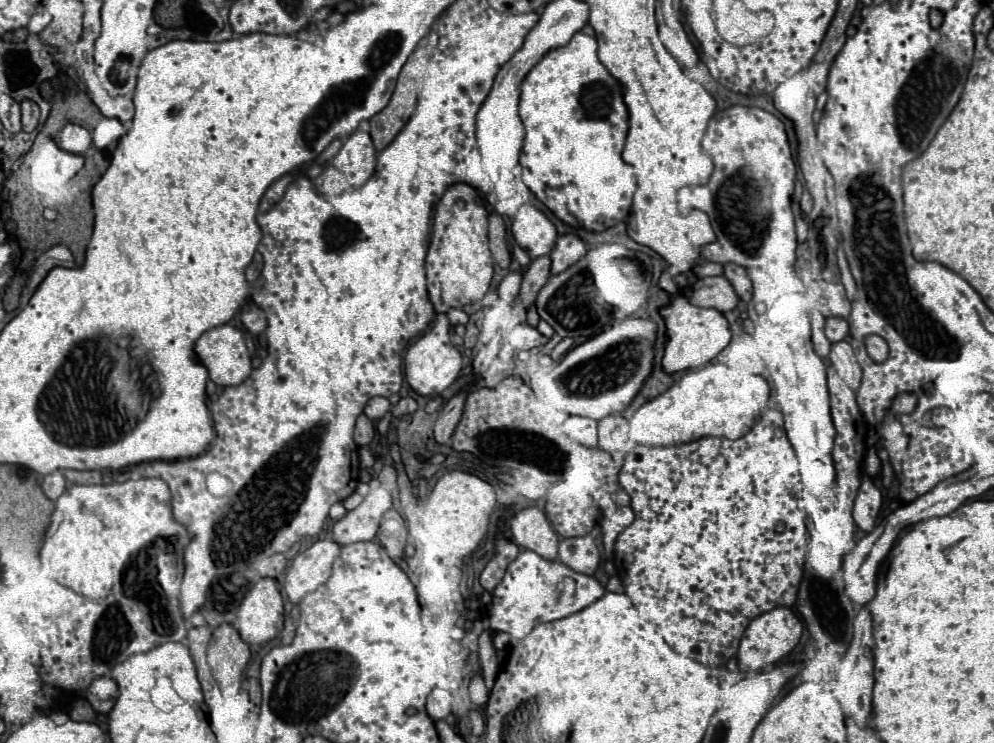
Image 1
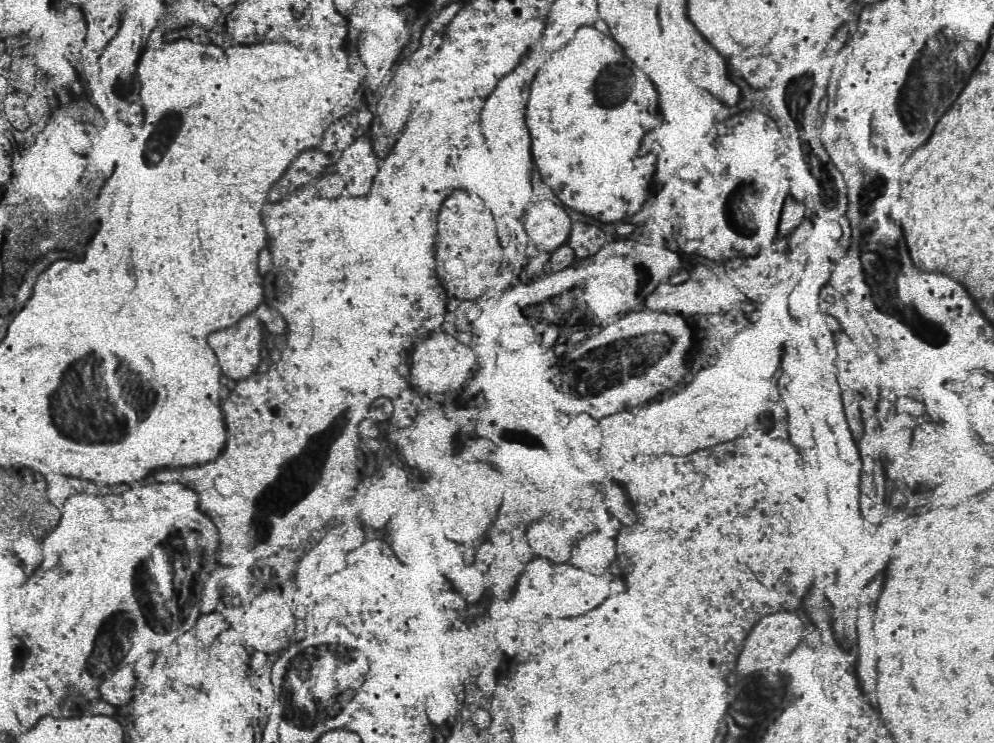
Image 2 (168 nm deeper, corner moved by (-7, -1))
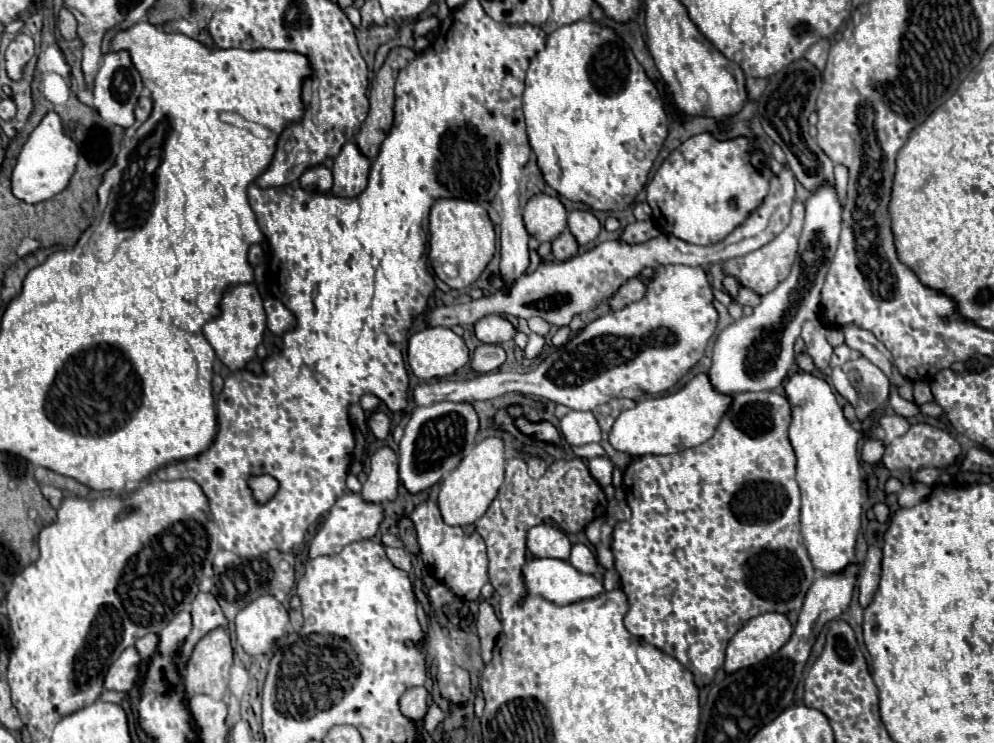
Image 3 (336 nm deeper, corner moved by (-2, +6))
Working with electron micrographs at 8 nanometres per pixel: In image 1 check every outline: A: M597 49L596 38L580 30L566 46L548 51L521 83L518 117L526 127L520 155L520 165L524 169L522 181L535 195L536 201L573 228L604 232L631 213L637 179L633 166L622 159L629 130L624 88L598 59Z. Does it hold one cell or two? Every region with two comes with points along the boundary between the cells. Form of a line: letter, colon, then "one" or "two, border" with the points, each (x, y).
A: one

